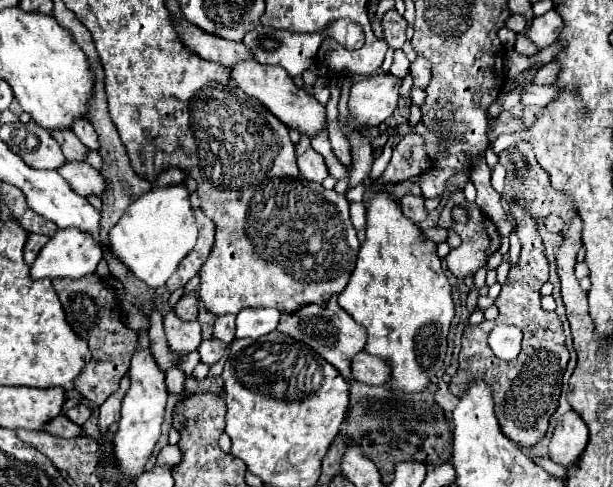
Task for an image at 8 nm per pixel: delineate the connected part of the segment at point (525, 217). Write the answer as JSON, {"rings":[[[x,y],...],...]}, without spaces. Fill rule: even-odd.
{"rings":[[[517,204],[511,208],[511,214],[517,220],[515,232],[521,240],[519,262],[511,268],[507,282],[503,284],[501,294],[495,300],[495,304],[499,306],[499,316],[493,322],[483,322],[481,326],[465,326],[461,340],[463,348],[459,354],[459,370],[451,378],[449,390],[455,396],[463,396],[471,382],[483,378],[493,390],[495,416],[503,434],[521,448],[531,448],[545,436],[549,416],[557,410],[561,376],[567,368],[569,350],[565,346],[565,334],[559,316],[543,312],[539,306],[539,288],[549,278],[549,266],[543,252],[543,242],[535,228],[535,220]],[[497,324],[513,324],[523,332],[523,348],[519,358],[505,362],[491,352],[487,336]]]}

